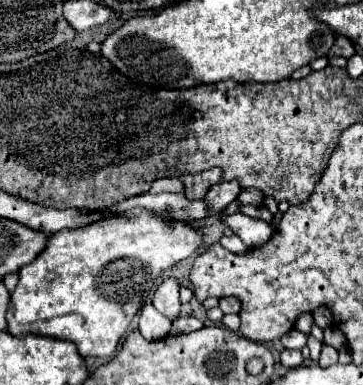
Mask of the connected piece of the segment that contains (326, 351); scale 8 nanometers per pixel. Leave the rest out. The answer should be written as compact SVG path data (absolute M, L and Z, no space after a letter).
M324 345L318 363L320 363L322 367L330 367L330 365L334 365L336 361L338 361L338 351L336 351L334 347L330 347L330 345Z

